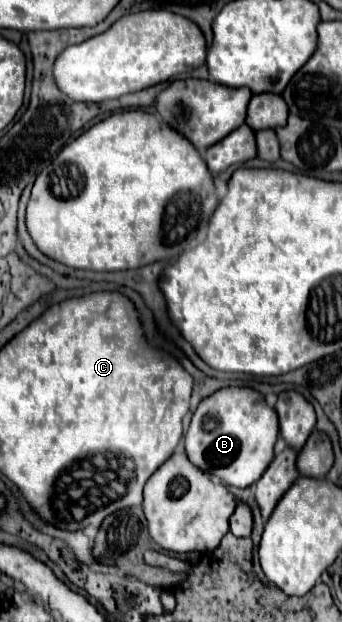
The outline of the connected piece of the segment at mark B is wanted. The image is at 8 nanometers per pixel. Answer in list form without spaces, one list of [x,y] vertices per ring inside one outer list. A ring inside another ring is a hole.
[[[222,388],[204,398],[184,436],[186,454],[192,464],[212,472],[228,486],[248,488],[258,482],[266,464],[274,458],[278,438],[278,414],[264,402],[264,396],[252,388]]]

